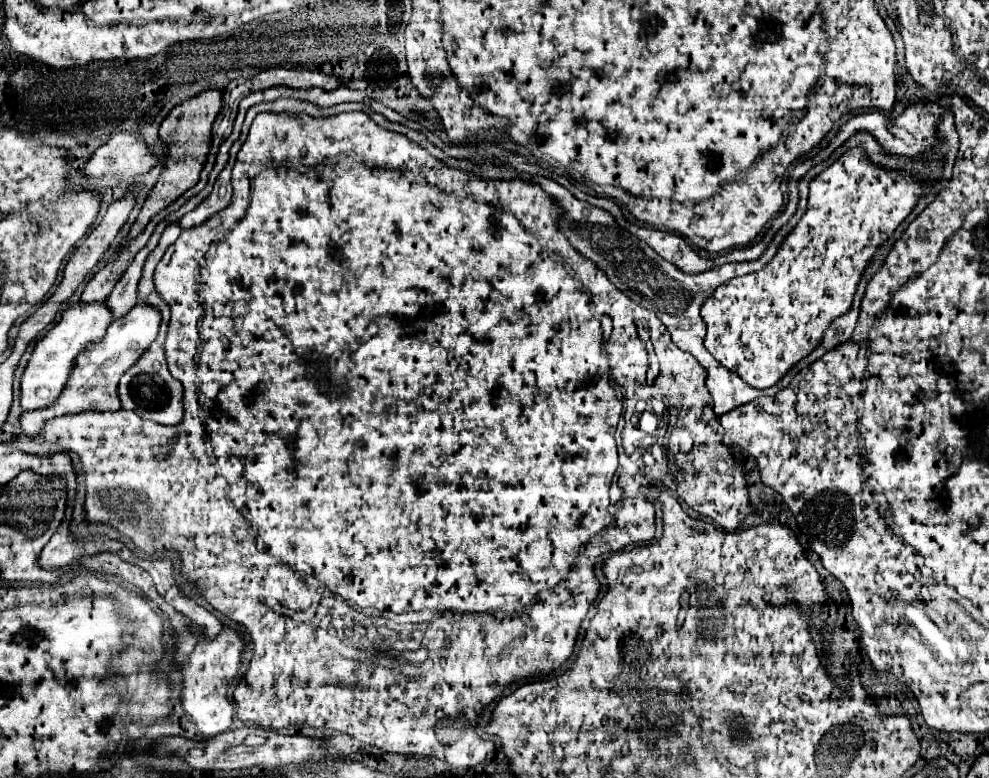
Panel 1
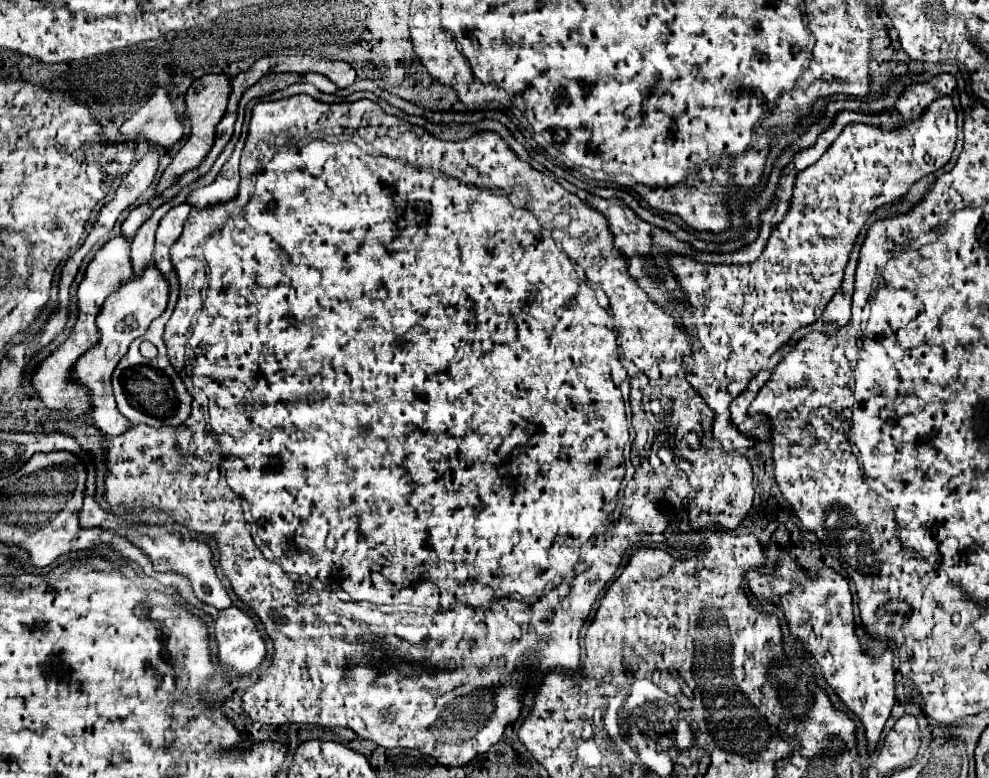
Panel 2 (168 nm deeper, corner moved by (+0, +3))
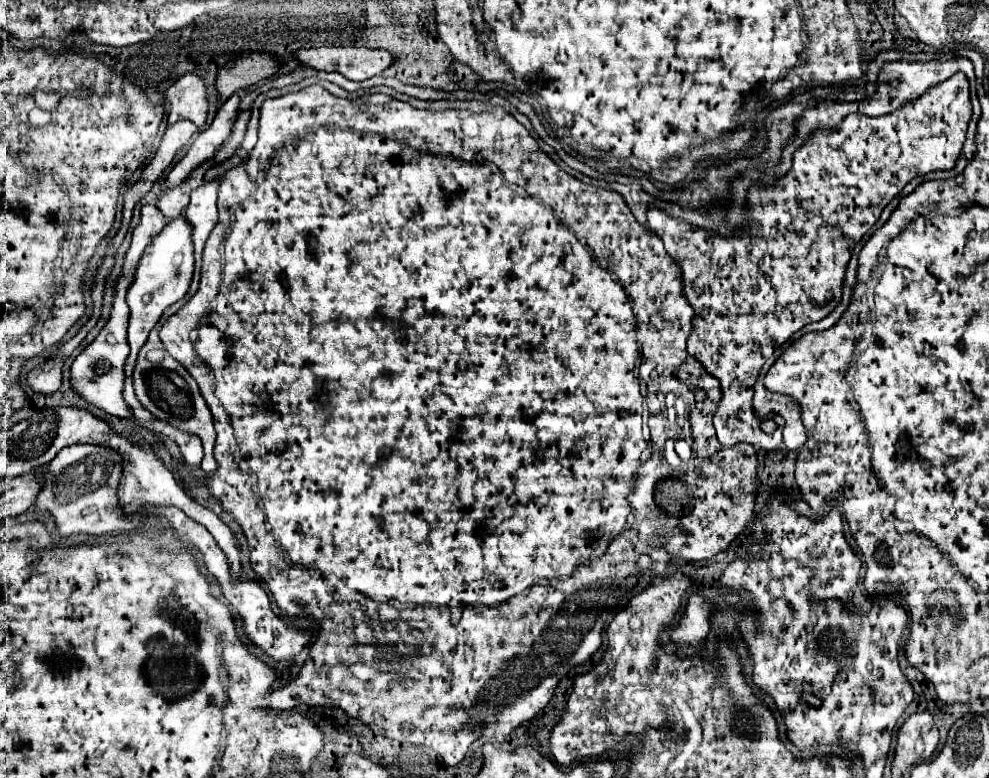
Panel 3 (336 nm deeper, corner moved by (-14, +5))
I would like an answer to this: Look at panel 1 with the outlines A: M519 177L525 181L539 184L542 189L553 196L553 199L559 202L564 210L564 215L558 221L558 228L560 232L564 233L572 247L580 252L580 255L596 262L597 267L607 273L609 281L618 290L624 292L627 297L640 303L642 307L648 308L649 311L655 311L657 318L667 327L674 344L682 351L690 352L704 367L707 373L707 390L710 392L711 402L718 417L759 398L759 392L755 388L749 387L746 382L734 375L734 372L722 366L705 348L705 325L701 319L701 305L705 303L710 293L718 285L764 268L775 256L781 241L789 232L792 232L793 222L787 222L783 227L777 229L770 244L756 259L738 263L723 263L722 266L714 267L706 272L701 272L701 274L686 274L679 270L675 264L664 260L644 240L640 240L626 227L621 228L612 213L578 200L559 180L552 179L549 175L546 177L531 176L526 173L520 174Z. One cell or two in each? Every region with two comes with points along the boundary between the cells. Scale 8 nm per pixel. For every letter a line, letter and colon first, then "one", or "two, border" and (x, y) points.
A: one

